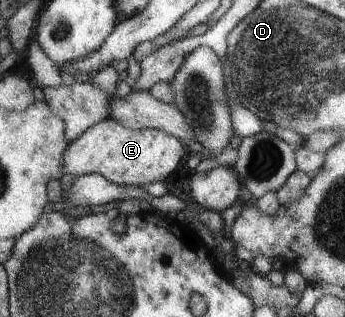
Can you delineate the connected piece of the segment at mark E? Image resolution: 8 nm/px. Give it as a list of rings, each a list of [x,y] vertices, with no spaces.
[[[112,118],[96,122],[78,138],[71,141],[63,152],[62,173],[75,177],[95,173],[106,178],[111,184],[126,186],[142,186],[149,183],[162,183],[186,156],[186,146],[157,129],[131,130]]]

